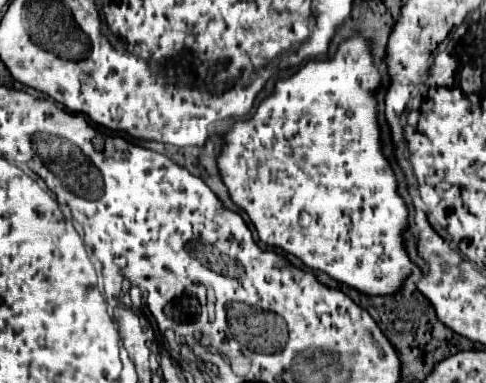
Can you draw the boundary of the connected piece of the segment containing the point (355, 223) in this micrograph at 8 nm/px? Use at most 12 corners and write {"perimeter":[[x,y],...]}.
{"perimeter":[[367,39],[233,121],[267,245],[367,295],[419,269]]}

